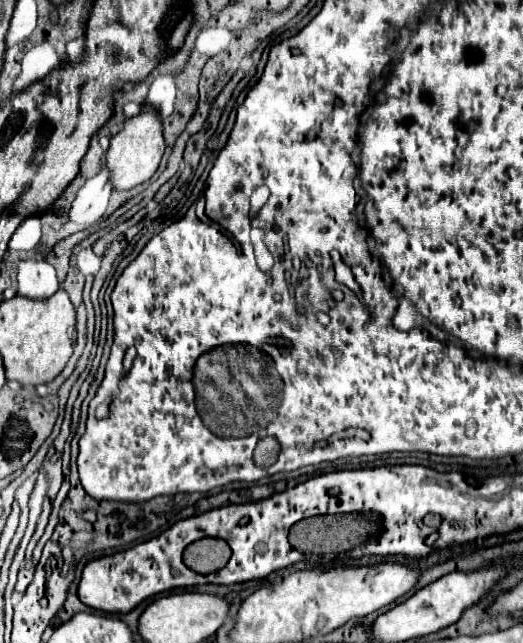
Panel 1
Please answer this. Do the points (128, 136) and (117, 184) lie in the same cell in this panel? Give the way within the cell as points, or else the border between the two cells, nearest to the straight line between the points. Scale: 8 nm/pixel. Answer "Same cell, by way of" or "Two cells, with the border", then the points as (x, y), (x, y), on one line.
Same cell, by way of (134, 161)

